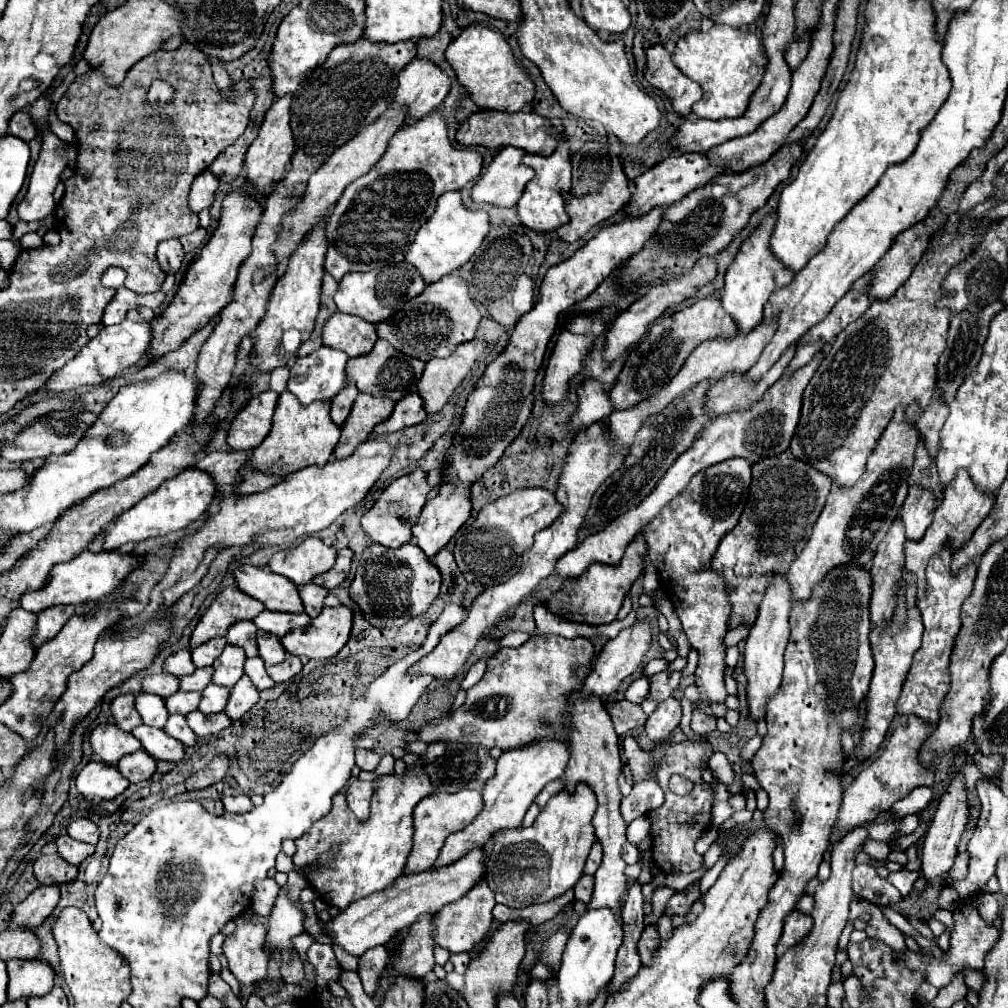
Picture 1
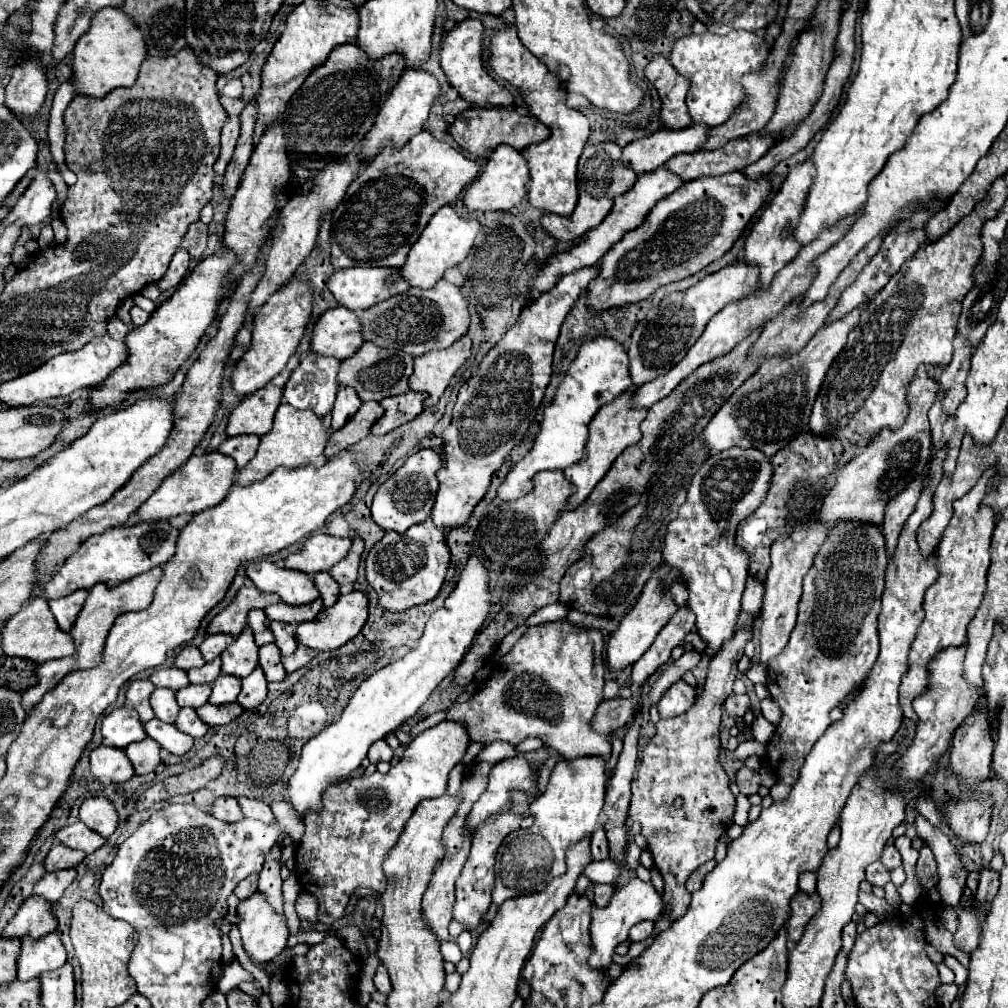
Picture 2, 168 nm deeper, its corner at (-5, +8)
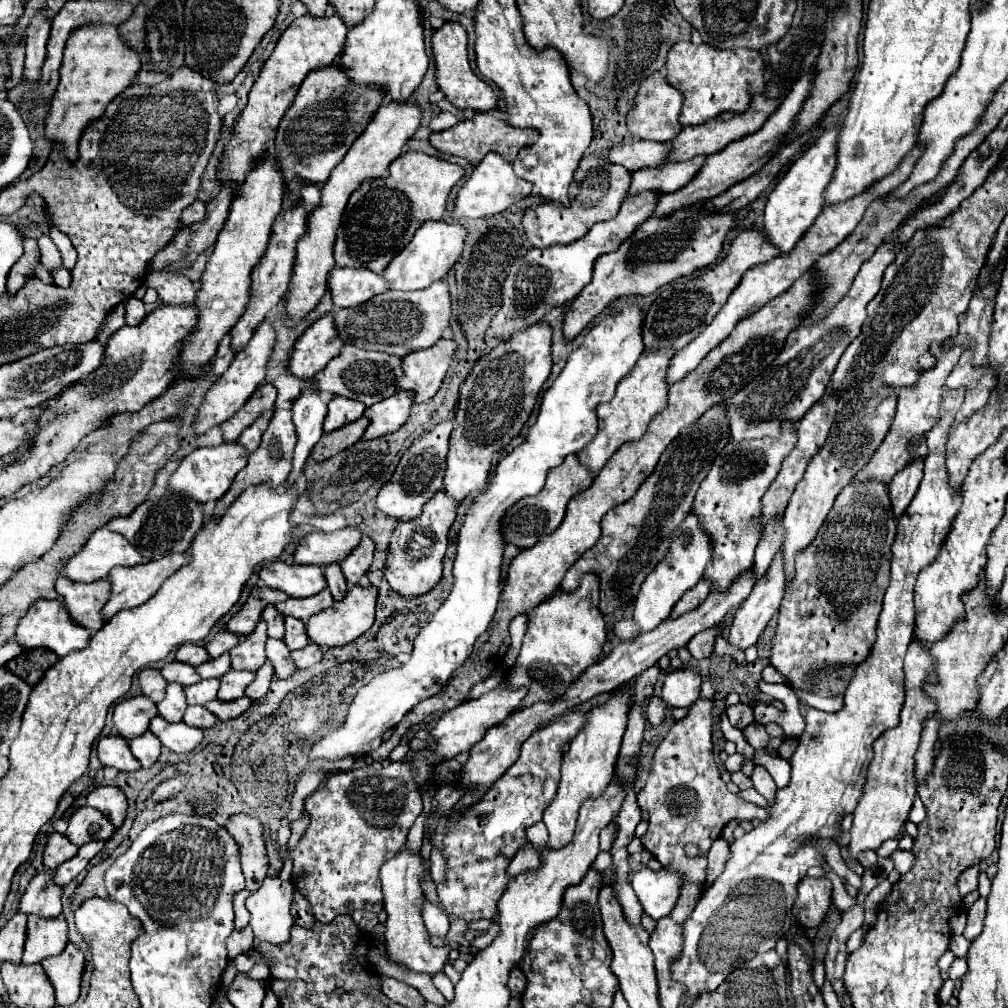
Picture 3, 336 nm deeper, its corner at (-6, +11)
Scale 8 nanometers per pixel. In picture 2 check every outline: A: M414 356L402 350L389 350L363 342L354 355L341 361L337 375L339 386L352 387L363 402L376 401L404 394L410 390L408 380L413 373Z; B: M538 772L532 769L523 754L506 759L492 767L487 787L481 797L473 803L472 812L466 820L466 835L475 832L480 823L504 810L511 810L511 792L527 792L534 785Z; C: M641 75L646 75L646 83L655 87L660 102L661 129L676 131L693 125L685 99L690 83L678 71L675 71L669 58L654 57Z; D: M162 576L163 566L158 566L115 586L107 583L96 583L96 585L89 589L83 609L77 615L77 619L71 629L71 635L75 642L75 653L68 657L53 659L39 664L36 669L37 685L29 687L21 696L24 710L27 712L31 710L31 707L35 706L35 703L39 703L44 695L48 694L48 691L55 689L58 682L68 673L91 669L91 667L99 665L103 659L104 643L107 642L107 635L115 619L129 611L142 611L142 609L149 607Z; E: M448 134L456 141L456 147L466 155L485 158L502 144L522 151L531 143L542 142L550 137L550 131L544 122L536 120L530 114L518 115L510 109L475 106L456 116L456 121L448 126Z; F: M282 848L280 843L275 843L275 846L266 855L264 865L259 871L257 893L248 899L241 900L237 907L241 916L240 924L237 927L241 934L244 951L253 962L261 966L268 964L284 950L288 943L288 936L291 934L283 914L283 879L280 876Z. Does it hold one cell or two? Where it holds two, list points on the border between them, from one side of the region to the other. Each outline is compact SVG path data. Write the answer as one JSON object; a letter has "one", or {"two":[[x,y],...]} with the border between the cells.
{"A":"one","B":"one","C":"one","D":"one","E":"one","F":{"two":[[257,892],[259,891],[266,901],[282,914]]}}

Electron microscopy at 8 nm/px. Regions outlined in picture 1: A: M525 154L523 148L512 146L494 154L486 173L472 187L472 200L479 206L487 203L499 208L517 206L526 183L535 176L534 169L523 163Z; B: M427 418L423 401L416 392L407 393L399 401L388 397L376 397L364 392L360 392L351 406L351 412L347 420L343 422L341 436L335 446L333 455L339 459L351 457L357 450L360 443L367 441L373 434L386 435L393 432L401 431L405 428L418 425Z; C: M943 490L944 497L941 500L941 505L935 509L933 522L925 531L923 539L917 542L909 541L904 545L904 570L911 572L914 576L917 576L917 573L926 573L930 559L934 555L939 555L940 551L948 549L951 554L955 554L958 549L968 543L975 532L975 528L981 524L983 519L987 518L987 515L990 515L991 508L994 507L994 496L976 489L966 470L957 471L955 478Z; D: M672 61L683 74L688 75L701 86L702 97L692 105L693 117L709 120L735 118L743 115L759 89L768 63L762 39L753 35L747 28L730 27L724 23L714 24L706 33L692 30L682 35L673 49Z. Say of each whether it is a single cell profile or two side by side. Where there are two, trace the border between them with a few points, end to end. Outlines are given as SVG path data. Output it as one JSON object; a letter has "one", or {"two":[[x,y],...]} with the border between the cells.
{"A":"one","B":{"two":[[395,401],[390,414],[372,429],[373,433]]},"C":"one","D":"one"}

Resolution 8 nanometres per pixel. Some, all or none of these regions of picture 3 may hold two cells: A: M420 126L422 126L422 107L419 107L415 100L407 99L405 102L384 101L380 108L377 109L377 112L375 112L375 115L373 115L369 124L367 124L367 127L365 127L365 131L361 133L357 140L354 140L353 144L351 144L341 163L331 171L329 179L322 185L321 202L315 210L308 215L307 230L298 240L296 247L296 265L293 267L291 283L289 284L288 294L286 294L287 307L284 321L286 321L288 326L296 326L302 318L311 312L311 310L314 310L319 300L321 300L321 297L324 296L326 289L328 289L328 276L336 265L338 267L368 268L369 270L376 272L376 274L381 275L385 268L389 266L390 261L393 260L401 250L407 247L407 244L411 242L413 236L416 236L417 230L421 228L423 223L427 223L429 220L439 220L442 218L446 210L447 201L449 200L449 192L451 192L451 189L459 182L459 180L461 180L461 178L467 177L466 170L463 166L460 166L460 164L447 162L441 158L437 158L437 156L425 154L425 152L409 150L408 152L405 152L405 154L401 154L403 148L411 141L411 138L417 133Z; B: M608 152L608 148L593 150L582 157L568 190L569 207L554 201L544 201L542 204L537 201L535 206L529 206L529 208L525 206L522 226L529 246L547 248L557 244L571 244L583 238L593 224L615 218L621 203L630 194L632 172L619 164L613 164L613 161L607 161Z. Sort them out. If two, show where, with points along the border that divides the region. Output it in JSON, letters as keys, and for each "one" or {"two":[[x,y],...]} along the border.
{"A":{"two":[[400,153],[389,164],[385,175],[366,178],[348,197],[335,232],[335,265]]},"B":"one"}

